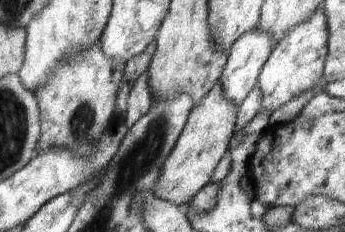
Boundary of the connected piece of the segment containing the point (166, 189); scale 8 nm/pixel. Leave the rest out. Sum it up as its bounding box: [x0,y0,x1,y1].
[152,82,238,206]

